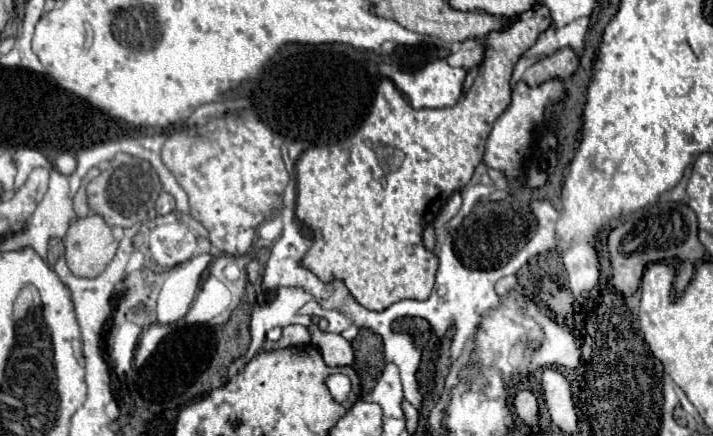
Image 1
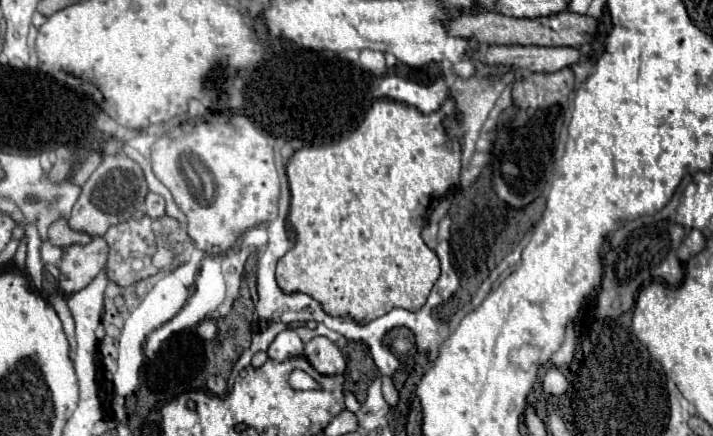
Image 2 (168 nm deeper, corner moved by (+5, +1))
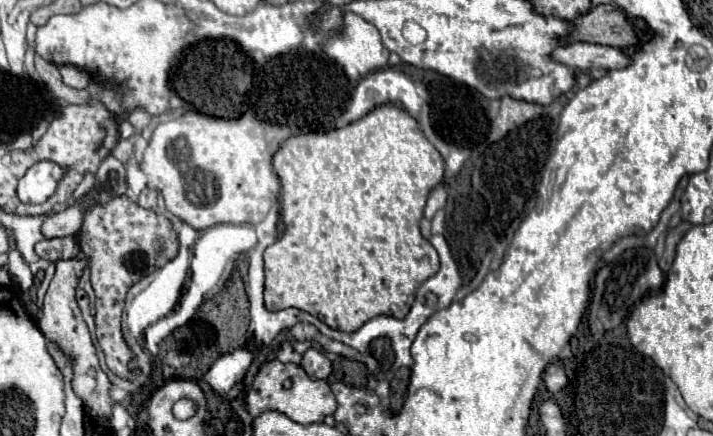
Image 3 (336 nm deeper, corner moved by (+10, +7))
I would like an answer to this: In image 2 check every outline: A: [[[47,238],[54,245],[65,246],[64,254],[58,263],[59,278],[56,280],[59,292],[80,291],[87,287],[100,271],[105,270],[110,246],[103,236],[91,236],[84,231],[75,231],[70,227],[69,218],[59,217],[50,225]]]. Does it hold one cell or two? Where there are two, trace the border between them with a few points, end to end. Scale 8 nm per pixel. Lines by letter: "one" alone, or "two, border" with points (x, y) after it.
A: two, border (91, 236), (86, 243), (73, 242), (65, 248)

